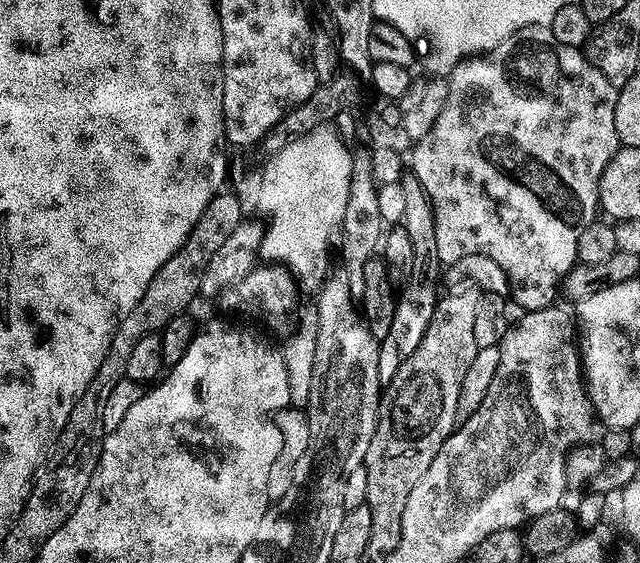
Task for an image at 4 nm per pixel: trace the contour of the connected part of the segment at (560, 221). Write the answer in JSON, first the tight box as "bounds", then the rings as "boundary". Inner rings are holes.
{"bounds":[411,26,619,311],"boundary":[[[528,26],[507,36],[507,40],[495,48],[460,62],[448,75],[447,81],[447,104],[443,104],[443,112],[439,112],[439,120],[435,120],[431,132],[427,132],[427,136],[423,136],[412,147],[413,162],[411,158],[411,172],[423,184],[433,205],[435,245],[439,248],[439,260],[443,264],[452,264],[463,260],[463,256],[491,256],[491,260],[495,260],[495,264],[507,272],[512,301],[514,298],[522,306],[522,311],[542,310],[552,306],[558,301],[559,287],[570,270],[578,265],[577,245],[579,236],[583,236],[583,228],[599,218],[599,180],[603,176],[603,168],[607,168],[619,148],[615,132],[618,87],[613,86],[611,80],[599,72],[599,68],[590,64],[578,47],[559,44],[548,26]]]}

